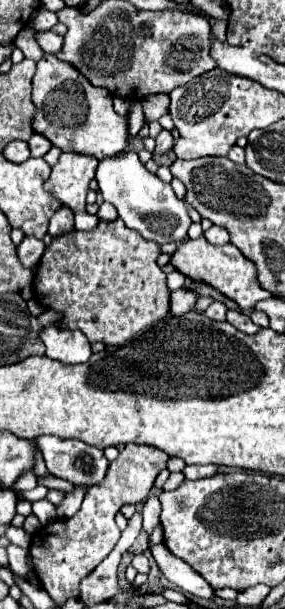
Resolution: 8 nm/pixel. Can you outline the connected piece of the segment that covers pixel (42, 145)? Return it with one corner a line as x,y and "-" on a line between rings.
34,134
34,136
28,140
28,146
30,146
30,152
32,152
34,158
44,156
44,154
52,148
52,144
50,144
44,136
40,136
40,134

